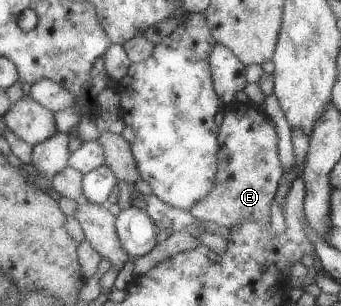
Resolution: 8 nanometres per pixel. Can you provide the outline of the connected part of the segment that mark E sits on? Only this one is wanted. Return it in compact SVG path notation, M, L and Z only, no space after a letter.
M235 101L234 105L225 107L222 131L220 132L221 157L216 178L216 188L209 197L194 204L190 212L197 220L217 223L229 230L242 223L259 223L263 227L271 226L271 204L279 188L279 178L283 176L283 164L279 158L279 133L274 122L257 110L251 103Z

